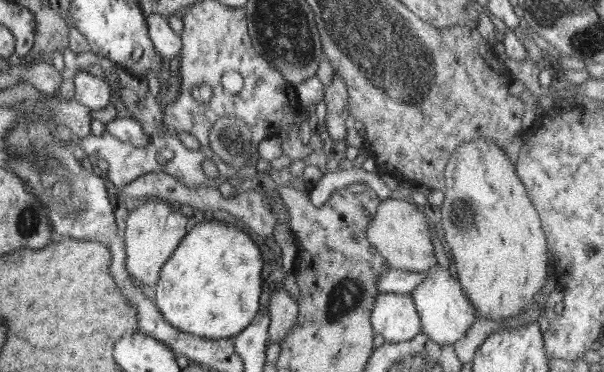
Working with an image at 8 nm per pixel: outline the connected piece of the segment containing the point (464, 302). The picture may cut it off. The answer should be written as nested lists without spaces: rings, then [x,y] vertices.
[[[439,265],[427,271],[425,280],[413,290],[411,297],[420,315],[422,332],[437,344],[454,345],[467,334],[467,329],[477,319],[476,310],[465,297],[460,281]]]

